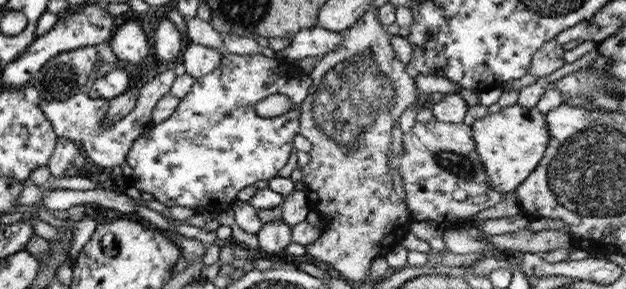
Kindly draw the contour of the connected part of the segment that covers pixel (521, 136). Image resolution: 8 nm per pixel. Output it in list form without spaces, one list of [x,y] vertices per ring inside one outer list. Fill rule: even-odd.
[[[514,105],[493,115],[478,119],[471,126],[476,142],[476,154],[488,174],[492,189],[505,196],[513,196],[515,190],[530,176],[543,159],[550,141],[548,122],[535,108]]]

